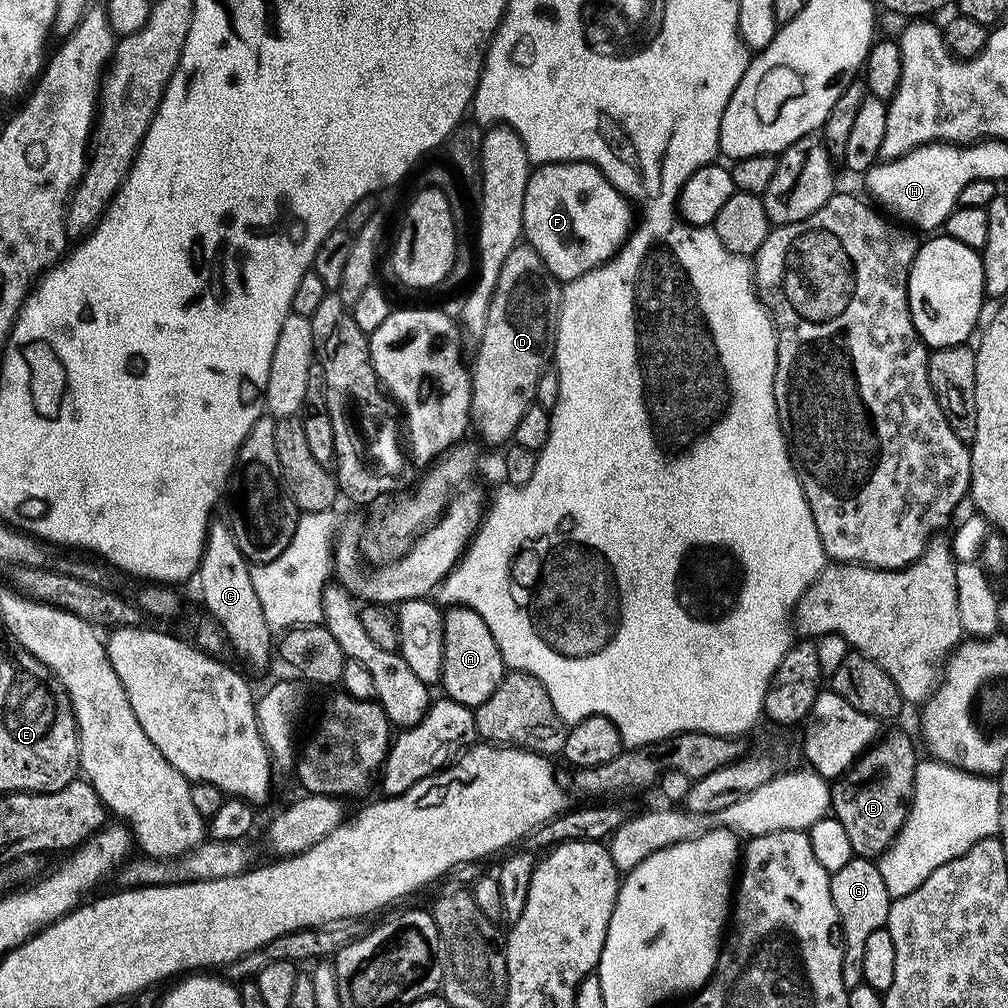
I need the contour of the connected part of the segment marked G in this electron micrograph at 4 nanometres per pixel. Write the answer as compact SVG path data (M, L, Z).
M854 858L842 866L842 870L831 873L830 898L834 898L834 910L838 927L842 933L842 982L850 989L864 983L862 978L862 949L866 947L866 938L874 934L874 930L885 927L890 914L893 897L886 890L886 882L882 882L880 866L876 860Z

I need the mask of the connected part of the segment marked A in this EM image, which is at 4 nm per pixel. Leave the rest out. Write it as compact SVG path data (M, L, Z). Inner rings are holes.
M452 606L444 612L444 649L442 650L442 674L439 687L444 688L443 695L454 702L462 702L462 706L475 710L498 690L506 675L506 665L502 658L502 650L498 642L494 642L494 634L490 634L490 626L482 622L482 618L473 608Z

